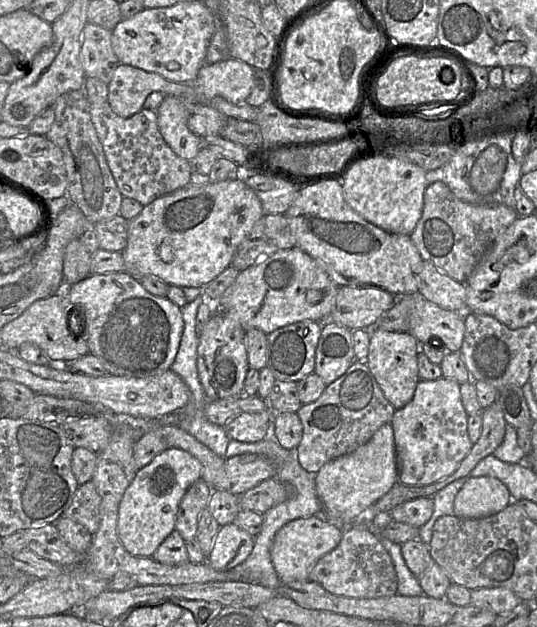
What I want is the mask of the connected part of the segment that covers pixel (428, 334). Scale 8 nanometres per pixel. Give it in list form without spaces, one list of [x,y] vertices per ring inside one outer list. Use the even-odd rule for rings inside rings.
[[[419,292],[396,296],[396,301],[397,298],[409,302],[409,332],[420,345],[434,338],[447,351],[460,351],[465,334],[464,313],[443,309]]]

